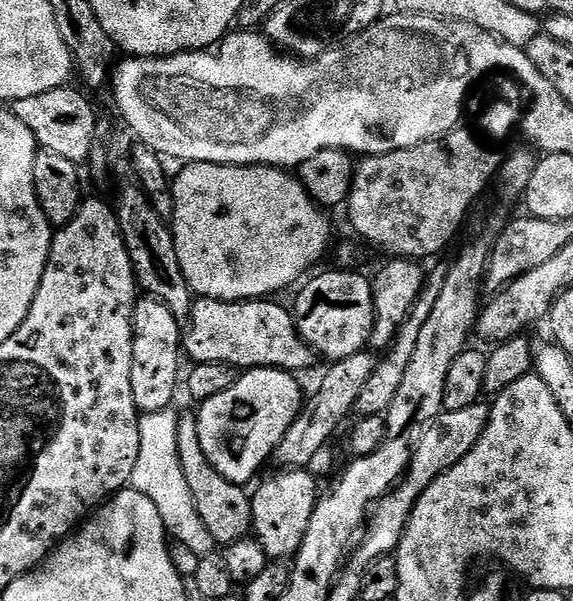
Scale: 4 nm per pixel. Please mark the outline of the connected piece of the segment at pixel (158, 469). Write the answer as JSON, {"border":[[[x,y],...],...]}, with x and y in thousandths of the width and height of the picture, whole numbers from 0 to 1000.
{"border":[[[302,684],[257,687],[244,696],[243,764],[236,764],[229,810],[271,837],[271,850],[277,850],[277,864],[284,864],[290,889],[304,902],[309,899],[326,918],[339,920],[339,928],[370,927],[380,905],[368,897],[368,884],[361,884],[354,864],[347,864],[333,810],[326,810],[326,797],[319,792],[319,777],[312,770],[309,697],[311,689]]]}

